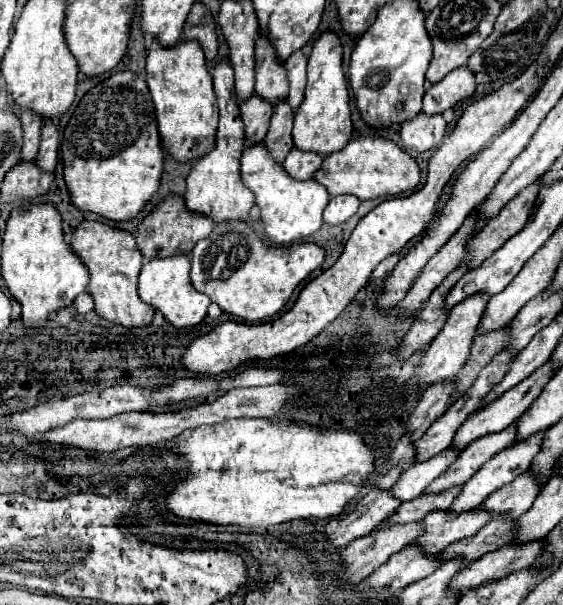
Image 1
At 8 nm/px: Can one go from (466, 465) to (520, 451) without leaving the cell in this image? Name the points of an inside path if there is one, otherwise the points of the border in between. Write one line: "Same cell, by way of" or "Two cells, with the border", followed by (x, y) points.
Two cells, with the border (462, 486), (495, 454), (502, 452), (505, 448), (510, 448), (517, 441)

